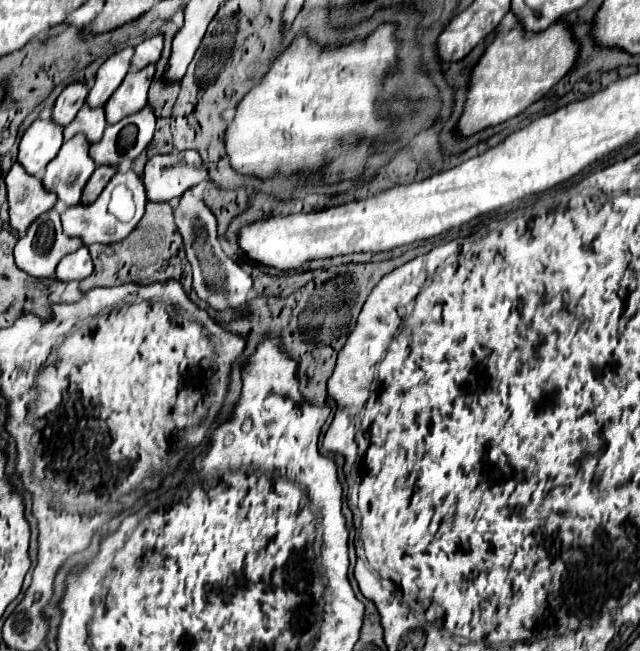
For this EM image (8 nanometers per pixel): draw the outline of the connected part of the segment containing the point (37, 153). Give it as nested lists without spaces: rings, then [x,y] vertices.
[[[35,120],[23,134],[19,142],[19,164],[31,176],[43,176],[45,166],[57,156],[63,134],[61,126],[55,122]]]

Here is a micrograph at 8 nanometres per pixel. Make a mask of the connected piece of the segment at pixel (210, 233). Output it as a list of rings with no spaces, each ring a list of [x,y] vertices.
[[[187,190],[179,198],[179,206],[173,210],[175,224],[179,228],[179,234],[183,236],[185,254],[193,268],[193,288],[199,294],[199,298],[205,298],[215,310],[225,310],[227,306],[241,308],[241,304],[247,300],[251,292],[251,276],[239,266],[239,262],[231,256],[227,256],[221,248],[219,234],[217,234],[217,218],[207,208],[203,198],[197,198],[193,190]]]

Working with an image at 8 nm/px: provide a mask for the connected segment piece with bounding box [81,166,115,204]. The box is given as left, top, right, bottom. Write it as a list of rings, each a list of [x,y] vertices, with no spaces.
[[[97,166],[97,170],[93,172],[93,176],[89,178],[89,182],[85,184],[83,188],[83,196],[81,196],[81,202],[83,204],[91,204],[97,200],[99,192],[105,188],[107,180],[111,180],[111,176],[115,174],[115,168],[109,168],[109,166]]]

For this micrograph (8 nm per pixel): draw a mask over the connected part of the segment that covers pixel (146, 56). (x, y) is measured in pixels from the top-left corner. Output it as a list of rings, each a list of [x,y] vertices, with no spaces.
[[[153,36],[149,40],[143,40],[139,46],[135,46],[135,54],[131,58],[131,70],[141,70],[147,64],[153,64],[159,60],[163,50],[163,36]]]

